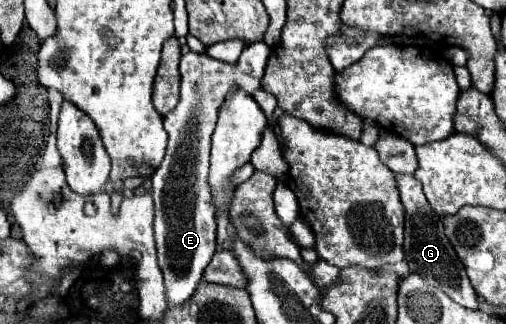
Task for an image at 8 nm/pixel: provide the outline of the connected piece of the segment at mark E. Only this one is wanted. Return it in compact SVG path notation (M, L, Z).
M255 42L245 46L237 64L225 64L209 58L207 54L195 54L195 52L187 52L181 58L181 64L179 64L181 98L179 98L179 104L163 118L165 130L169 134L167 154L161 166L151 176L151 182L153 182L151 196L155 200L157 260L165 278L165 296L167 296L169 308L179 308L193 296L193 292L197 290L203 278L205 266L211 262L215 254L215 210L211 204L211 190L207 188L207 172L209 172L209 144L211 144L211 134L215 130L215 122L217 122L217 110L233 88L243 88L247 94L253 94L259 88L269 52L271 50L265 42Z

